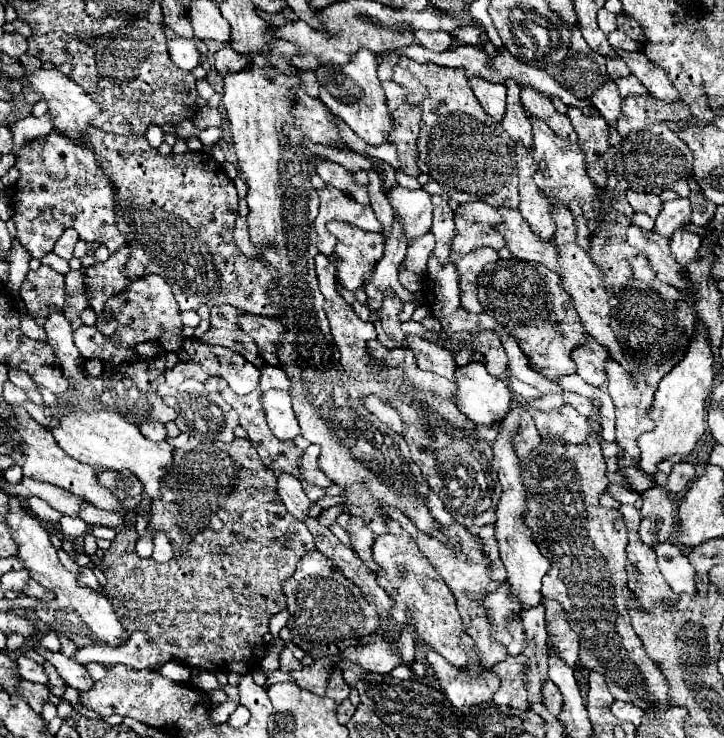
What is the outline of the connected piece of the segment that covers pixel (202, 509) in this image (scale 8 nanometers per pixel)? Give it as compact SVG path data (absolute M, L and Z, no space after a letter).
M181 433L167 441L175 447L175 461L163 483L163 497L151 503L151 525L147 525L147 535L153 537L155 531L163 531L173 549L183 547L189 555L187 559L173 559L167 564L141 559L135 551L138 533L134 528L122 529L101 559L101 571L107 577L101 589L107 593L107 599L111 599L127 637L131 637L133 631L145 631L155 641L159 647L155 669L175 659L187 667L209 673L235 671L245 675L259 669L259 663L265 659L267 643L263 635L269 633L269 619L285 611L283 581L295 573L297 561L315 549L315 541L305 523L291 519L283 503L279 503L275 491L277 479L273 471L263 465L249 439L219 443L199 441Z

